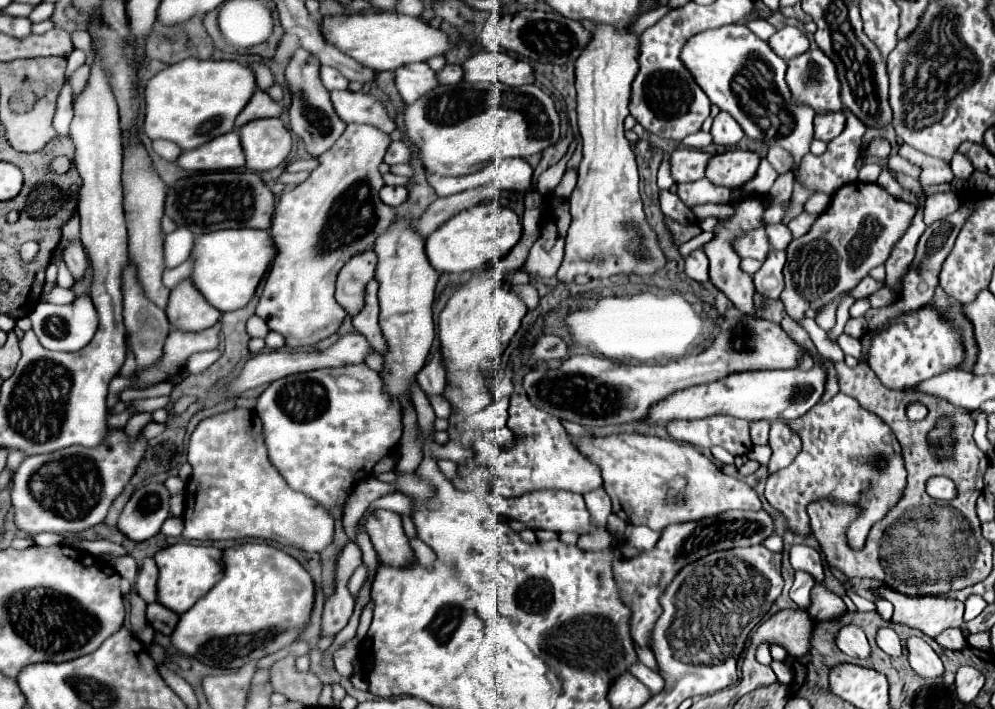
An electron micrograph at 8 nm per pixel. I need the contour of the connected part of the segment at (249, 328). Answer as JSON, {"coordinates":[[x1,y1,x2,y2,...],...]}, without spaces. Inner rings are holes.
{"coordinates":[[252,315,250,319,248,319,248,323,246,323,246,333,250,335,250,337,260,337,260,339,264,339,266,335,268,335,268,325,260,319,260,317,256,317,256,315]]}

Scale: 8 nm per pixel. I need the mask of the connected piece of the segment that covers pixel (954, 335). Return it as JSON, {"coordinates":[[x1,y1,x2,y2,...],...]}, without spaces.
{"coordinates":[[922,305,916,311,906,311,874,327,870,333,868,365,888,389,910,389,920,381,958,369,966,359,962,331,956,329,934,305]]}

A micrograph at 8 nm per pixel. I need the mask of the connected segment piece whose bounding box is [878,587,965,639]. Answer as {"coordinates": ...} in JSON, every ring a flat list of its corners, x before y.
{"coordinates":[[888,587,878,589,878,595,894,605,892,623,920,629,932,639,948,627,964,627,962,601,944,597,908,597]]}

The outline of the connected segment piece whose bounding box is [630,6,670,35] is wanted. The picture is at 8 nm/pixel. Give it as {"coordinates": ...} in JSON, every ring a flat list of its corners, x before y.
{"coordinates":[[660,6,655,10,643,14,633,25,630,27,632,33,641,35,648,27,655,25,670,9,667,6]]}

